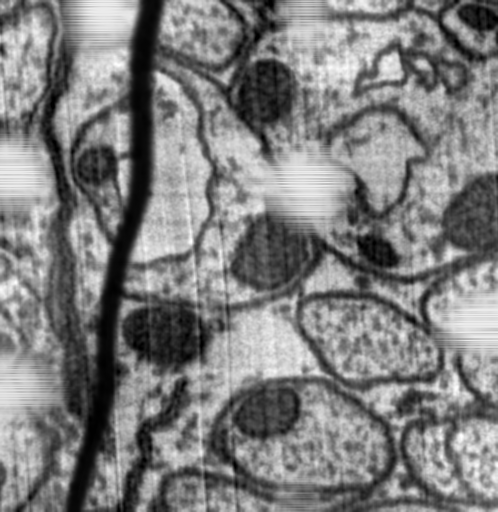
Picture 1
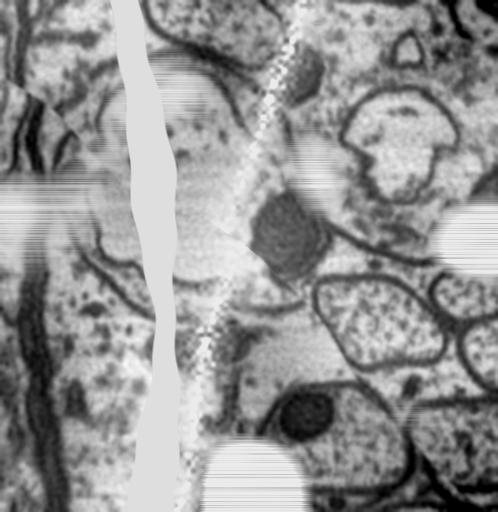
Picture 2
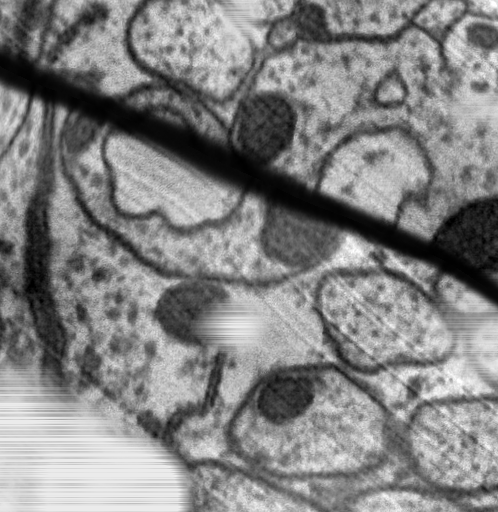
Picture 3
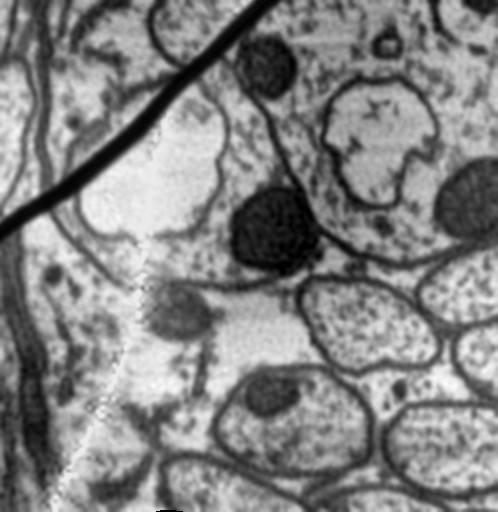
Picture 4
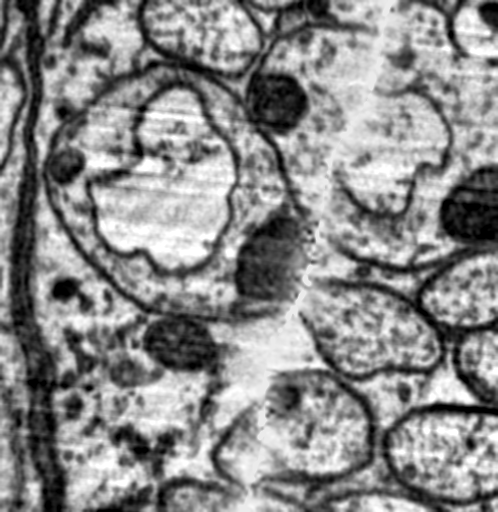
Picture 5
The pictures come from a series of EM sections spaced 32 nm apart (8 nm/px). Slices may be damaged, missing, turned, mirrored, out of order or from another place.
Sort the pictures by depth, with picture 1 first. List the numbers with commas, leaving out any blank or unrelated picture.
1, 2, 3, 4, 5

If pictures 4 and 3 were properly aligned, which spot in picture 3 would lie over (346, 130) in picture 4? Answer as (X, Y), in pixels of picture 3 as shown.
(340, 183)

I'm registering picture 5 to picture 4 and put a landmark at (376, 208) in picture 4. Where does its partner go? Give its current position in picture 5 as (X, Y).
(384, 215)

